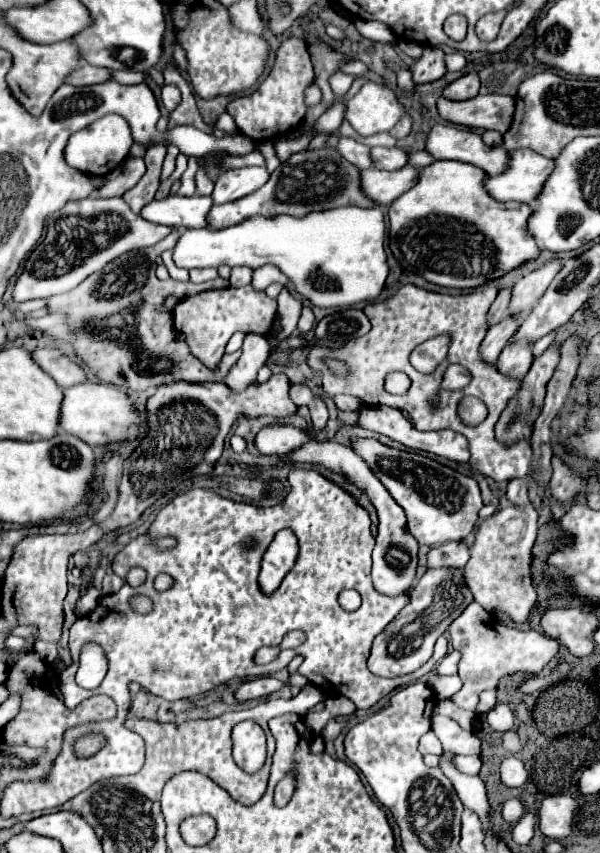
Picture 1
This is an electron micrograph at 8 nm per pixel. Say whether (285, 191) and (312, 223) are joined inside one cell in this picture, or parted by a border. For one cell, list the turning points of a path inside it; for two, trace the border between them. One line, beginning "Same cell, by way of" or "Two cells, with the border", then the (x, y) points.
Two cells, with the border (216, 230), (239, 225), (255, 216), (274, 218), (286, 214), (303, 217), (312, 211), (345, 206), (371, 207), (375, 204)

